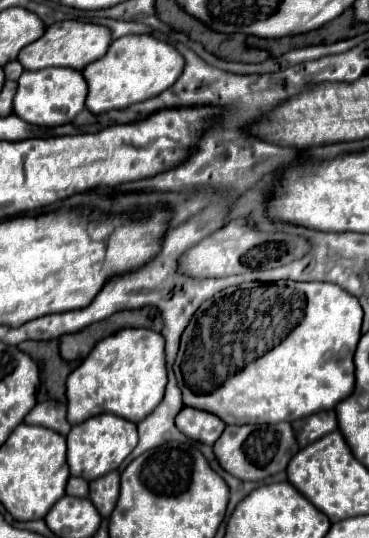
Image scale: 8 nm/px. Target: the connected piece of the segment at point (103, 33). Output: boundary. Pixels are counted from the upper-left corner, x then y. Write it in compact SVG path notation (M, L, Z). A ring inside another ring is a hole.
M78 20L56 22L56 24L48 26L36 42L32 42L20 50L18 62L24 66L24 70L42 70L42 68L50 68L50 66L84 70L86 64L90 64L90 62L94 62L106 54L110 42L112 42L110 30L104 26L84 24Z

